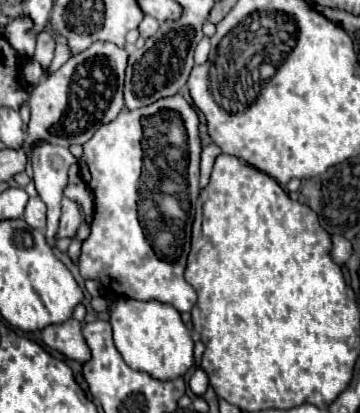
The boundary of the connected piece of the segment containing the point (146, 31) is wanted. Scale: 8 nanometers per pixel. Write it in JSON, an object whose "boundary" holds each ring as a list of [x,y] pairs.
{"boundary":[[[145,16],[145,18],[143,18],[143,22],[139,24],[139,32],[141,32],[141,36],[143,36],[143,38],[153,36],[157,30],[159,30],[159,22],[157,22],[155,18],[151,18],[151,16]]]}

